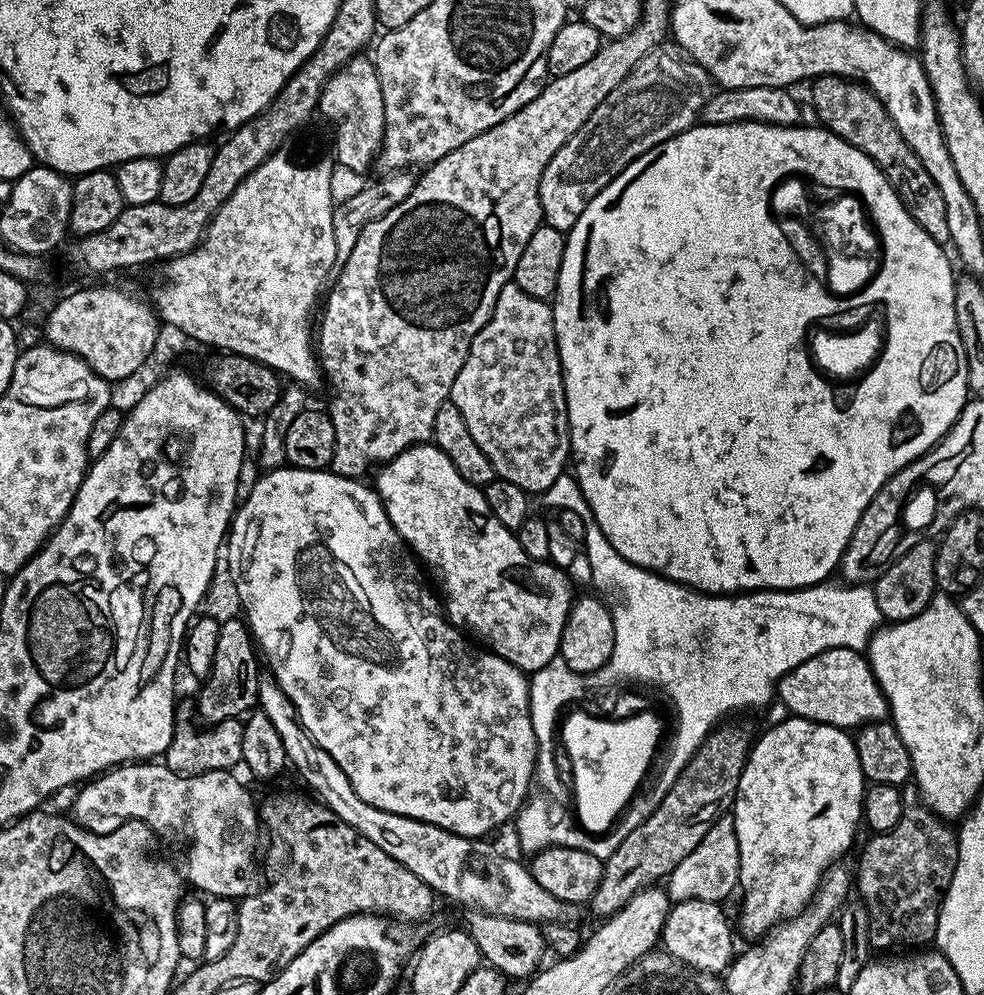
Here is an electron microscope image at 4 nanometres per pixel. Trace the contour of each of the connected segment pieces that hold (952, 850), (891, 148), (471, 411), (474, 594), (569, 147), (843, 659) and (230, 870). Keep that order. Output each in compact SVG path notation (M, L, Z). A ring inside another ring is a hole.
M915 783L903 785L904 809L898 826L889 832L875 833L864 844L860 852L860 861L854 868L854 888L860 891L859 899L869 914L869 942L873 949L896 948L892 950L916 950L935 941L938 930L940 907L944 905L944 895L948 892L958 866L960 841L953 825L941 820L926 807L920 799Z
M817 76L811 81L812 108L821 125L833 132L838 138L850 142L862 154L866 154L882 170L882 174L890 182L890 186L900 196L906 210L938 242L941 246L950 241L950 225L946 222L946 202L942 202L942 190L934 186L934 178L926 174L926 166L910 150L906 138L894 126L890 114L877 96L858 80L848 80L845 76Z
M514 282L502 286L492 317L472 339L466 362L462 362L458 378L454 378L450 403L458 406L462 418L466 418L470 435L482 446L482 454L490 458L499 479L514 482L514 486L522 486L522 490L530 494L542 494L558 477L565 475L564 463L570 460L572 433L568 430L564 367L560 365L556 345L552 304L530 298L530 294Z
M431 442L416 444L413 448L408 448L402 454L398 454L395 458L388 461L379 471L381 472L376 476L374 491L376 495L379 496L382 506L386 510L386 514L394 526L394 530L398 530L398 534L414 553L417 561L419 561L427 571L429 568L429 570L436 575L436 580L440 583L441 593L439 592L439 595L442 597L444 615L448 617L450 623L465 633L471 634L477 641L485 640L485 642L480 642L487 645L494 654L506 658L506 662L510 662L525 674L542 670L542 666L546 666L551 660L557 659L560 650L562 630L566 626L566 618L572 608L572 601L574 599L572 584L568 581L569 573L565 571L565 569L557 568L555 564L548 560L535 560L534 558L530 558L530 554L526 554L526 550L522 550L516 533L510 531L506 526L502 526L502 522L498 522L498 518L494 518L494 514L490 514L490 506L486 506L486 498L484 497L483 491L475 488L470 482L466 482L466 478L462 478L462 474L458 474L458 470L454 470L454 462L450 462L450 458L446 458L446 454L442 454L442 450L438 450L435 444Z
M675 42L659 44L582 122L582 126L550 158L540 183L543 223L569 232L582 210L634 158L674 138L700 120L704 103L714 91L712 75L698 66Z
M831 648L814 654L814 658L794 666L794 670L783 676L776 685L775 695L791 715L845 730L879 724L889 715L888 699L872 673L867 655L854 648Z
M133 762L110 768L87 781L79 789L72 804L71 815L80 827L89 830L105 829L108 816L120 816L121 821L138 820L155 833L180 830L188 836L185 879L208 898L243 898L248 895L248 871L252 868L252 855L258 848L257 801L240 785L240 780L228 770L210 770L197 776L183 776L170 770L163 762Z

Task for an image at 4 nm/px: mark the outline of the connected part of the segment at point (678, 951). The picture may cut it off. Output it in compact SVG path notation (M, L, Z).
M678 900L669 907L662 937L663 951L699 972L724 974L734 959L732 928L721 905L705 900Z

